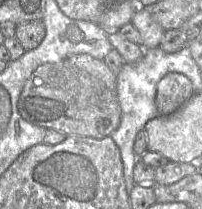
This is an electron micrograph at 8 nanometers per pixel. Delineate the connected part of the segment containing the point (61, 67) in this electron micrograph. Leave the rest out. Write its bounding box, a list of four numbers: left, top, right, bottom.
[17,58,121,139]

